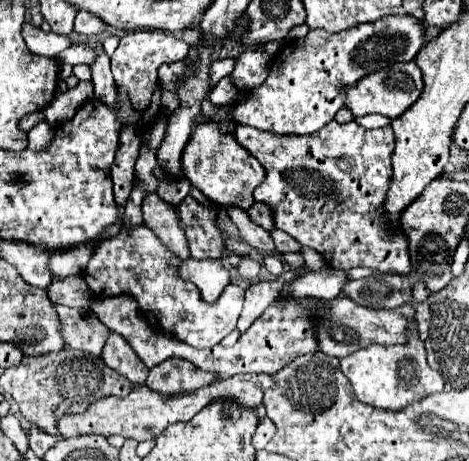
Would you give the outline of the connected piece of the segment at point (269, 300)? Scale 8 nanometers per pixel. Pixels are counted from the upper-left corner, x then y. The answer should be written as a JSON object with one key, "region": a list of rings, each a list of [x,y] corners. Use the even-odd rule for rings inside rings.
{"region":[[[305,266],[301,268],[293,268],[289,272],[283,272],[277,280],[273,282],[257,282],[257,284],[251,284],[245,292],[245,306],[243,306],[243,312],[241,312],[241,318],[239,318],[239,324],[237,324],[237,330],[243,334],[261,314],[263,310],[273,304],[279,296],[279,290],[285,282],[301,276],[303,272],[307,272]]]}

